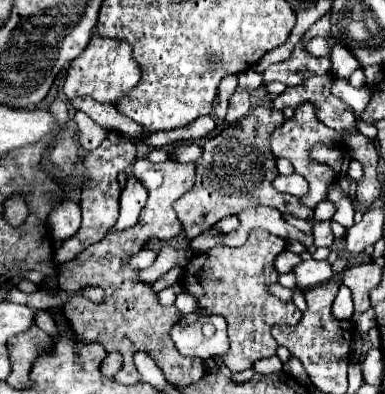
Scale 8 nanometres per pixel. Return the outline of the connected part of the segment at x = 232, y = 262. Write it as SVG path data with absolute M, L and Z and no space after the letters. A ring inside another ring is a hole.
M250 231L248 239L240 247L216 245L206 253L192 255L184 267L182 287L196 299L196 309L188 315L182 315L178 323L190 325L202 315L222 315L228 323L230 349L226 355L218 357L232 373L250 369L258 359L276 355L278 343L270 335L270 327L276 323L296 325L302 313L292 301L280 301L274 297L268 287L278 283L280 273L274 267L274 259L286 249L286 239L272 235L268 231Z

